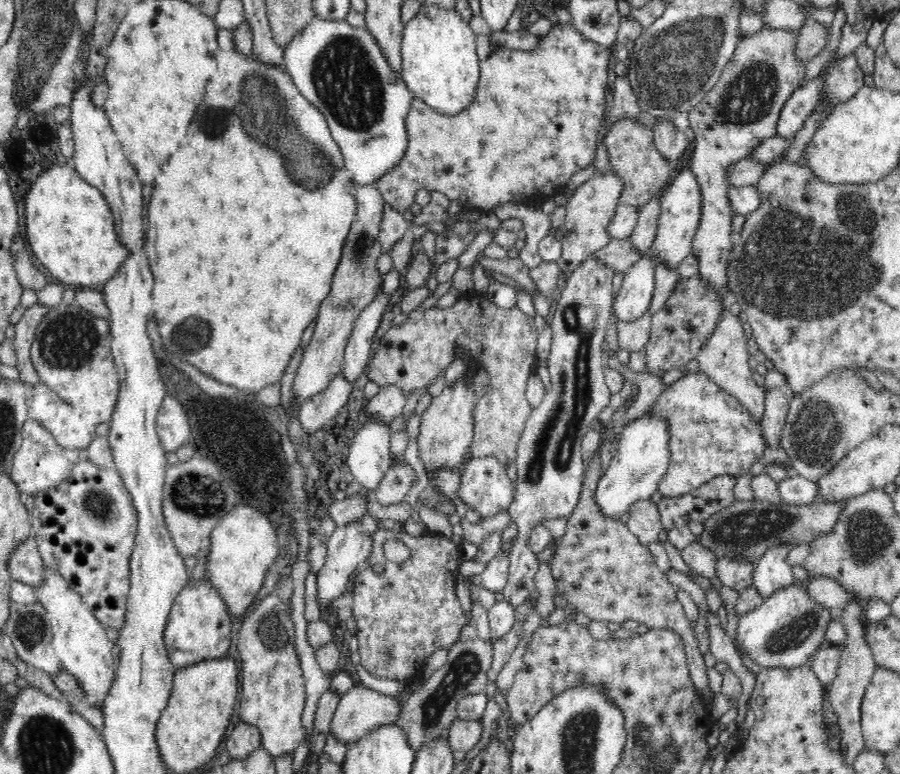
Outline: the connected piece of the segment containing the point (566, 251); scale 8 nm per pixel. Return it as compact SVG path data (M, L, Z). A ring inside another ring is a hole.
M596 170L590 179L578 186L572 195L565 199L565 220L558 236L562 245L562 254L556 260L562 274L565 276L572 274L580 262L593 256L595 252L610 242L612 238L606 234L606 224L616 214L622 188L622 181L618 178L616 171L602 173Z

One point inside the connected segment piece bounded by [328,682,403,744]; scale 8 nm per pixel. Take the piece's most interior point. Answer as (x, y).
(360, 709)

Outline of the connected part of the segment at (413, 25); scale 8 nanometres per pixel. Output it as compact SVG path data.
M422 4L420 12L403 29L401 74L407 87L440 113L454 116L462 112L474 98L480 76L476 37L455 9Z

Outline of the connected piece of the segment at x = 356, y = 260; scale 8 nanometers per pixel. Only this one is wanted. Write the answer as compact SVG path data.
M376 184L356 185L355 190L354 220L352 220L350 232L342 248L339 266L331 280L330 292L327 293L326 300L322 300L320 304L312 342L308 350L304 351L304 358L301 358L302 362L300 362L300 368L297 368L296 380L293 382L292 392L298 394L300 402L323 391L330 380L340 373L345 348L354 330L354 325L362 310L375 299L380 288L381 276L376 262L381 254L378 234L385 200Z

